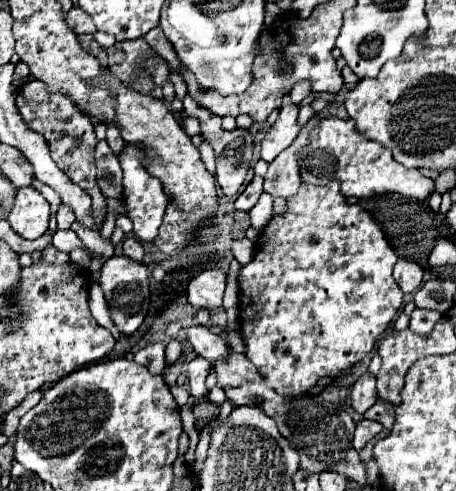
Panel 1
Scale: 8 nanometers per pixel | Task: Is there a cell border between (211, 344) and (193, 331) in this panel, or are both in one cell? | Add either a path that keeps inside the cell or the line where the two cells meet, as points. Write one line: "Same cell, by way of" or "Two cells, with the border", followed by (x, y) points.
Same cell, by way of (202, 335)

